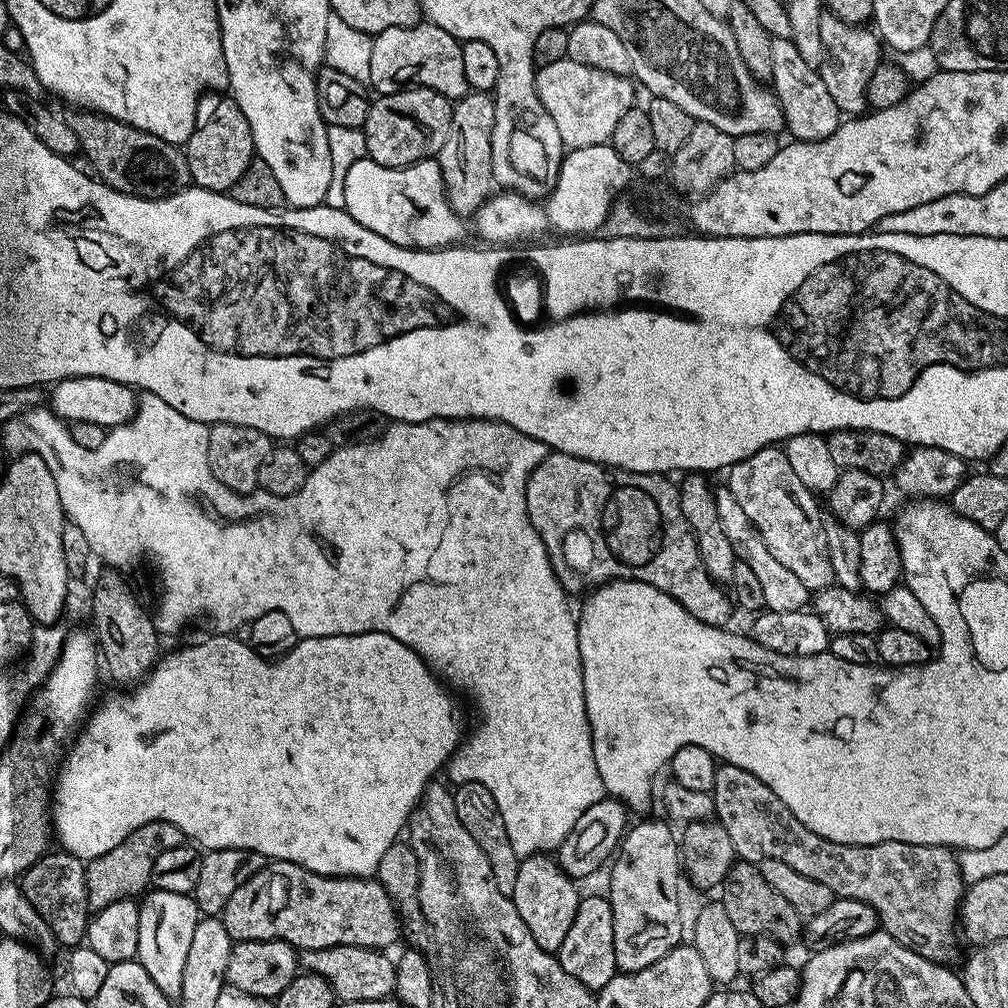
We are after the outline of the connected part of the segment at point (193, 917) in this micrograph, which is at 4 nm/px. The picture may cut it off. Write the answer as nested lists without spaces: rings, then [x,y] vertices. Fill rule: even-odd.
[[[152,890],[139,901],[139,905],[140,950],[138,959],[147,967],[150,978],[154,978],[156,984],[178,986],[182,982],[182,970],[186,967],[186,954],[194,938],[194,926],[198,919],[196,901],[189,894],[170,894],[170,890],[161,892]]]

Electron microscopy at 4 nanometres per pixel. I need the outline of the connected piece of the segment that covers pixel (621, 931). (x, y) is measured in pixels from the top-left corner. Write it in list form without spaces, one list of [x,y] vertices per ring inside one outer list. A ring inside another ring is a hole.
[[[663,819],[661,820],[662,821],[644,820],[641,824],[633,823],[628,831],[624,833],[624,839],[621,840],[619,849],[610,864],[612,873],[608,876],[606,895],[608,901],[612,903],[612,913],[614,914],[614,958],[616,959],[616,967],[621,973],[644,970],[652,963],[658,962],[660,958],[674,950],[676,945],[681,943],[682,937],[680,937],[680,935],[682,935],[683,932],[685,935],[686,932],[686,920],[684,924],[683,918],[680,917],[680,880],[682,882],[681,845],[678,843],[677,833],[672,833],[671,830],[667,828],[669,825],[665,823]]]

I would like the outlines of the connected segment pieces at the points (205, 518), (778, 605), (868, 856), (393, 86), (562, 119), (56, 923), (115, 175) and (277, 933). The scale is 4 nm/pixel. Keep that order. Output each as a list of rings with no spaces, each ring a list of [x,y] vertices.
[[[144,392],[139,397],[134,418],[111,429],[106,442],[102,442],[98,450],[86,450],[83,446],[78,446],[78,442],[74,442],[72,437],[71,427],[48,406],[27,408],[2,426],[4,448],[12,452],[13,457],[33,452],[42,458],[42,462],[46,462],[50,474],[54,474],[54,486],[58,486],[58,498],[62,502],[65,517],[74,526],[81,528],[97,561],[105,560],[108,563],[105,565],[124,570],[127,569],[127,564],[142,559],[148,552],[157,574],[160,575],[160,588],[164,591],[156,604],[156,612],[154,610],[157,632],[176,632],[191,620],[209,616],[216,623],[217,633],[232,634],[270,610],[282,610],[282,614],[290,618],[290,623],[294,625],[296,635],[300,638],[385,632],[390,634],[390,638],[398,638],[398,642],[413,648],[427,662],[429,668],[442,677],[445,685],[453,689],[461,688],[480,711],[480,721],[477,722],[472,736],[463,737],[460,747],[447,762],[447,779],[456,786],[466,782],[478,782],[486,786],[490,794],[494,794],[494,802],[498,802],[498,810],[502,814],[502,822],[506,822],[510,842],[514,842],[514,854],[523,858],[548,854],[559,849],[566,834],[574,830],[574,822],[578,822],[578,818],[582,818],[582,814],[586,814],[586,810],[590,810],[594,802],[605,799],[606,793],[602,778],[598,774],[598,766],[594,766],[592,731],[584,697],[582,658],[578,650],[578,616],[574,608],[572,612],[571,606],[568,605],[569,593],[565,592],[558,582],[550,566],[546,546],[538,530],[530,522],[530,514],[526,510],[526,482],[538,462],[548,456],[549,448],[538,442],[538,438],[530,438],[530,434],[522,434],[522,430],[514,430],[514,426],[506,426],[497,420],[392,422],[376,440],[351,444],[345,448],[333,448],[326,462],[309,471],[306,482],[298,491],[289,496],[275,496],[263,490],[245,494],[222,486],[222,482],[218,482],[218,478],[214,478],[210,470],[208,429],[209,425],[194,422],[194,418],[186,418],[186,414],[178,414],[174,406],[162,402],[162,398],[149,392]]]
[[[726,486],[717,487],[715,493],[718,518],[722,518],[722,530],[726,534],[726,538],[730,538],[730,546],[734,546],[737,561],[747,564],[751,570],[754,570],[755,577],[762,585],[765,598],[764,608],[770,612],[807,609],[810,604],[810,589],[802,586],[802,581],[791,570],[786,570],[786,566],[782,566],[782,562],[778,562],[778,558],[774,558],[774,554],[770,554],[770,546],[766,546],[762,534],[758,534],[754,522],[750,522],[750,518],[746,518],[746,510],[742,510],[738,498],[734,498],[734,494],[730,494],[730,490]]]
[[[721,763],[714,774],[712,801],[716,804],[715,819],[724,827],[733,843],[737,857],[759,865],[766,858],[778,858],[778,862],[786,862],[798,874],[806,874],[806,878],[814,878],[814,882],[823,882],[830,886],[833,897],[857,899],[872,906],[879,920],[879,927],[888,932],[899,944],[914,950],[922,958],[932,960],[935,964],[951,965],[951,960],[960,956],[958,940],[958,917],[960,902],[964,899],[966,881],[960,872],[957,853],[942,844],[907,844],[891,840],[877,844],[843,844],[822,838],[814,834],[794,814],[790,814],[790,806],[766,786],[750,770],[742,770],[738,766]]]
[[[421,22],[405,28],[382,30],[372,36],[369,76],[366,79],[373,93],[389,96],[401,88],[429,88],[450,101],[457,101],[469,92],[462,63],[462,43],[437,24]]]
[[[567,58],[541,64],[536,69],[536,89],[542,98],[542,106],[550,118],[554,118],[554,126],[558,126],[558,134],[568,150],[611,141],[614,126],[618,126],[622,114],[634,107],[635,100],[632,99],[636,92],[631,83],[628,76],[594,70],[594,66],[582,66],[582,62]]]
[[[63,850],[49,851],[41,856],[38,863],[22,873],[19,886],[26,898],[30,898],[30,906],[42,914],[46,926],[50,926],[57,941],[61,945],[65,944],[65,949],[71,950],[85,943],[90,919],[85,861]]]
[[[69,112],[72,113],[67,113],[66,119],[70,130],[78,134],[82,156],[88,159],[87,167],[94,173],[95,179],[101,180],[115,192],[143,200],[161,200],[192,184],[188,157],[183,147],[154,134],[146,134],[146,130],[130,126],[125,120],[101,116],[99,112]]]
[[[273,860],[234,890],[222,919],[233,942],[285,940],[305,952],[330,946],[388,950],[400,936],[399,914],[398,906],[375,878],[323,876],[294,862]]]

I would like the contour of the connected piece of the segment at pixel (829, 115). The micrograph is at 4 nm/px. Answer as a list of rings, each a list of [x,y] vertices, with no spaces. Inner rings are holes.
[[[775,37],[772,45],[774,74],[770,87],[776,93],[778,102],[782,106],[784,128],[789,132],[793,141],[798,140],[825,140],[838,130],[842,122],[840,107],[830,98],[826,91],[826,82],[822,82],[819,71],[805,62],[802,54],[798,54],[798,46],[790,39]]]

